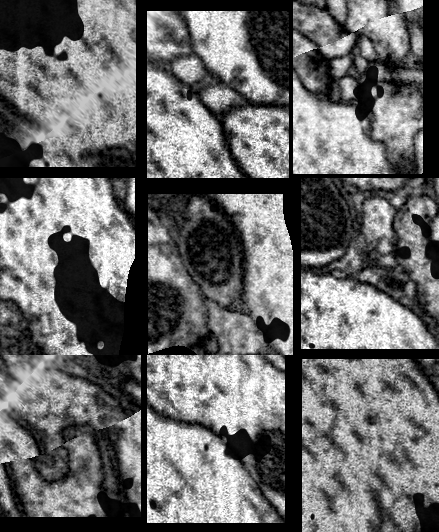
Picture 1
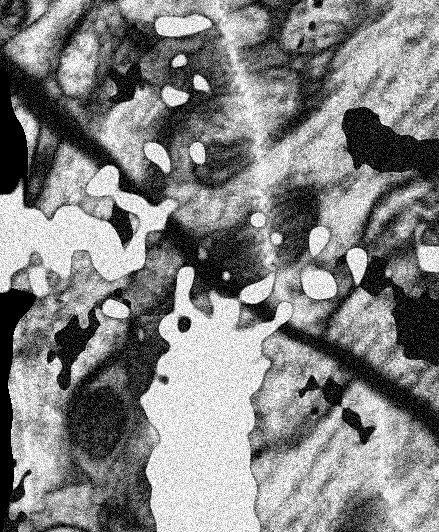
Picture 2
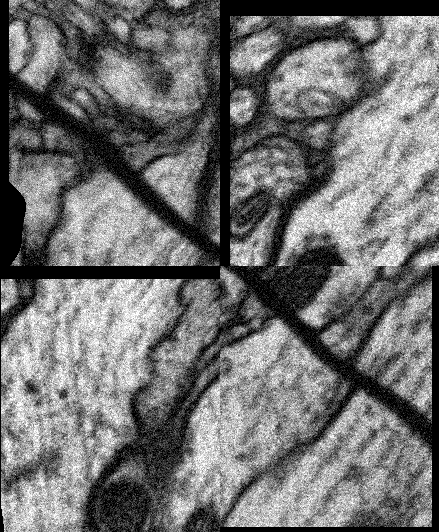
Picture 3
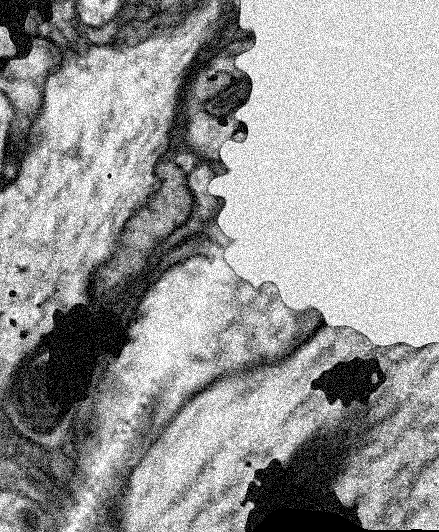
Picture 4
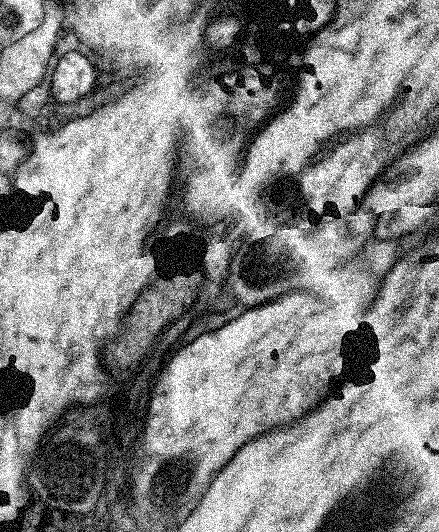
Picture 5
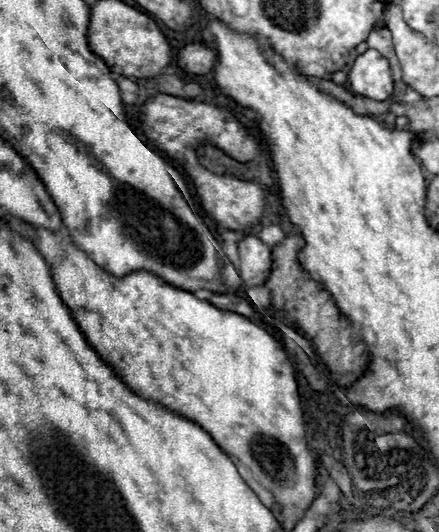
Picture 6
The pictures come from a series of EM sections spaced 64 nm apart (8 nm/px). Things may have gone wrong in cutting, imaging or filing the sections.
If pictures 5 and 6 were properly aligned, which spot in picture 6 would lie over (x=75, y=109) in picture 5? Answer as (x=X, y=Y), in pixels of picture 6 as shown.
(x=368, y=108)

